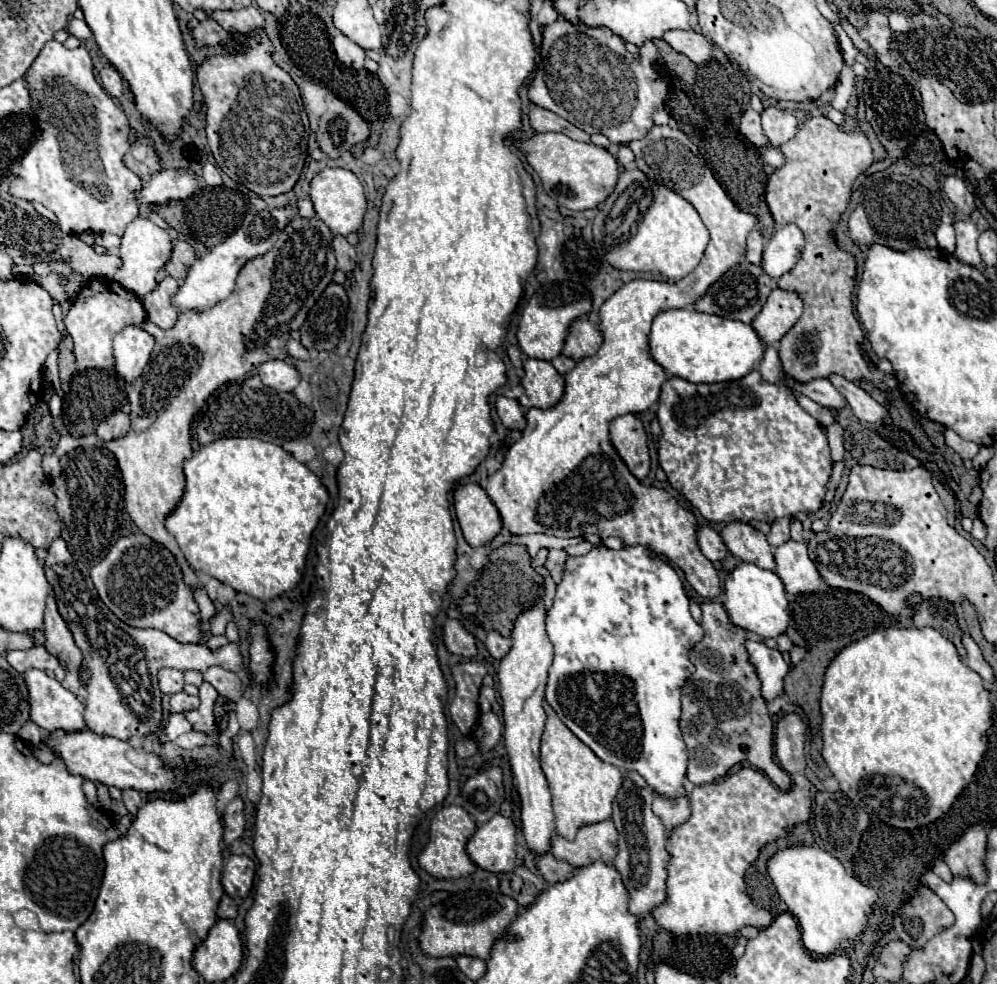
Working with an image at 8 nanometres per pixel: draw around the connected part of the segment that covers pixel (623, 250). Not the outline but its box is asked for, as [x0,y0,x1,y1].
[593,169,709,281]

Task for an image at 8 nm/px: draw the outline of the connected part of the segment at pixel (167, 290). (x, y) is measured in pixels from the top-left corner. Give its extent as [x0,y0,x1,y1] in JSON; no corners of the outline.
[141,277,177,329]

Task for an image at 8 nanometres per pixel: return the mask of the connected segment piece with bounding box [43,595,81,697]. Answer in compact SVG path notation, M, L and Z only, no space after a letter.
M53 595L47 597L47 609L45 609L45 649L61 661L65 667L65 679L61 685L69 689L73 695L81 697L81 681L79 681L79 669L81 669L81 653L61 619Z

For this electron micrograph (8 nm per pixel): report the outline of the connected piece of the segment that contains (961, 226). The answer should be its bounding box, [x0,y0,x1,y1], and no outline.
[953,221,981,267]

